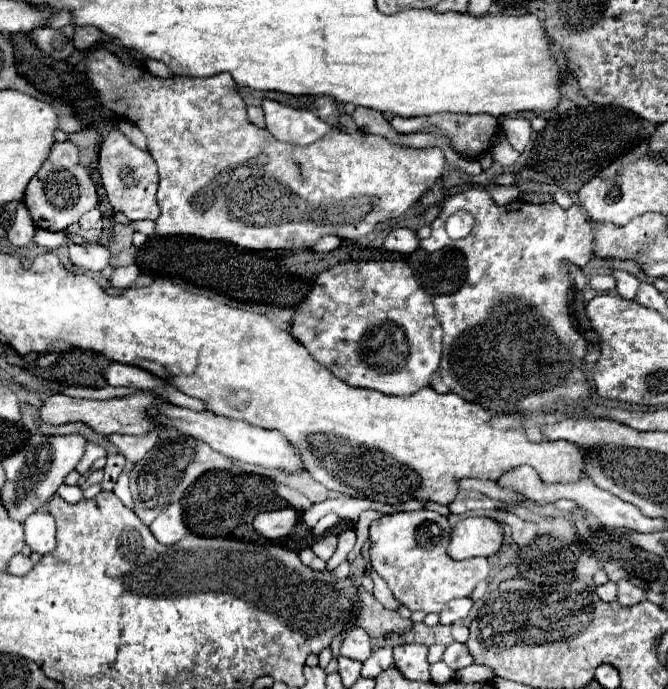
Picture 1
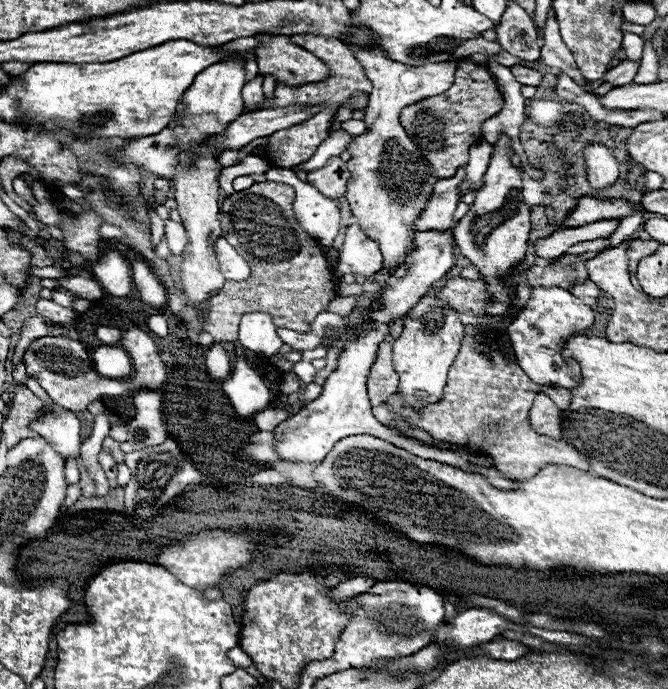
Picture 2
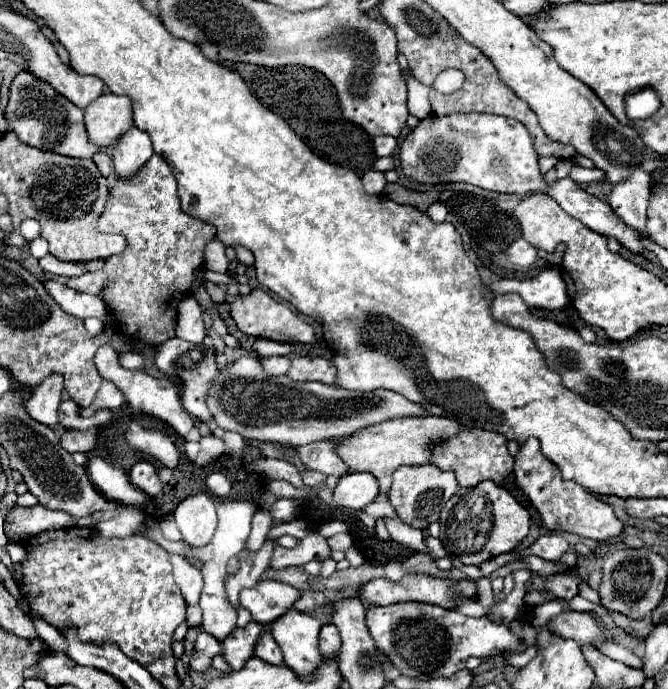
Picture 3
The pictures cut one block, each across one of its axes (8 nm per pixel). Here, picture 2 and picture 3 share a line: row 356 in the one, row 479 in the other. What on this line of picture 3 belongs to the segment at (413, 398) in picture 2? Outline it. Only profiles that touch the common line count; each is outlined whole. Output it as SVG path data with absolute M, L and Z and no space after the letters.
M432 464L404 466L394 472L394 482L392 482L392 490L390 490L390 504L394 506L396 514L406 524L410 524L412 528L418 528L418 530L426 530L432 522L438 522L440 510L456 494L456 490L458 490L458 482L456 482L454 472L444 472Z

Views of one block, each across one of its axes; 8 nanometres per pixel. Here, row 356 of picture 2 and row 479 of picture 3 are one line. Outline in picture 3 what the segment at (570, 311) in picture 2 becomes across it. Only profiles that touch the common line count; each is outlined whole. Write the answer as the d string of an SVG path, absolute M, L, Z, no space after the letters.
M530 438L524 446L520 446L514 476L516 476L518 486L524 490L524 494L530 498L530 502L540 512L544 526L550 530L580 534L592 540L610 540L610 538L620 536L624 530L624 524L616 518L612 506L596 498L594 494L590 494L580 484L562 480L560 470L552 462L548 462L538 450L540 448L538 448L536 438Z

